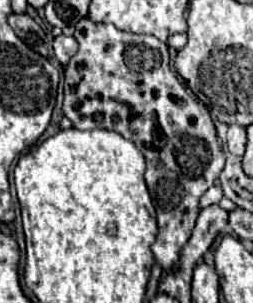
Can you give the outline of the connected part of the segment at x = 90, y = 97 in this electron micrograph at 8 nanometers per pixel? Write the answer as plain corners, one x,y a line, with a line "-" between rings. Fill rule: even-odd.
81,18
75,26
75,40
79,42
79,50
65,66
63,114
79,130
115,130
143,152
147,162
145,180
155,204
159,226
157,240
151,246
151,250
161,268
169,272
177,264
179,250
185,246
195,228
201,194
215,184
225,164
211,114
205,108
205,104
201,104
197,96
189,92
187,86
179,82
177,76
171,72
169,48
159,38
151,34
123,32
111,24
95,24
89,18

